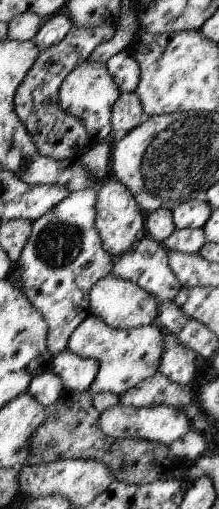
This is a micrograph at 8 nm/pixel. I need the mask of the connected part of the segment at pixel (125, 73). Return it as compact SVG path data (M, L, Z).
M124 49L106 62L107 71L119 91L135 93L140 79L140 66L130 52Z

